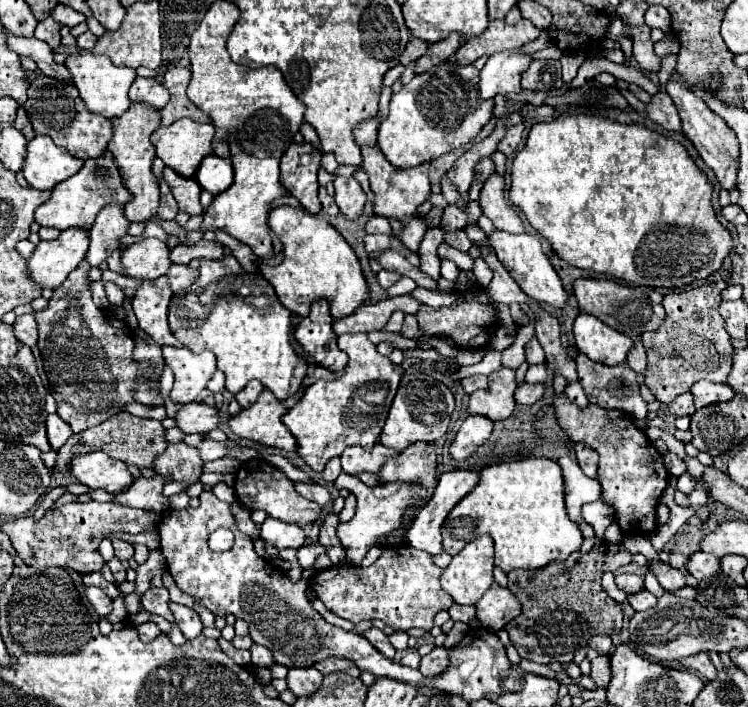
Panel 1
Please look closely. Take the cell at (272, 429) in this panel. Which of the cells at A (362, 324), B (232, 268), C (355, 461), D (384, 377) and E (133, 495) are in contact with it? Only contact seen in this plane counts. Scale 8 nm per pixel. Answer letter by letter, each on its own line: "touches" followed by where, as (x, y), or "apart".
A: apart
B: touches (273, 393)
C: apart
D: touches (290, 430)
E: apart

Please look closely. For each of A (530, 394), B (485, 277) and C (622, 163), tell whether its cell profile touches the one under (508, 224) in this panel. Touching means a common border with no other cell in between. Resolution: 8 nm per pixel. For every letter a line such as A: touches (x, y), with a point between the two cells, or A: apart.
A: apart
B: apart
C: touches (510, 203)

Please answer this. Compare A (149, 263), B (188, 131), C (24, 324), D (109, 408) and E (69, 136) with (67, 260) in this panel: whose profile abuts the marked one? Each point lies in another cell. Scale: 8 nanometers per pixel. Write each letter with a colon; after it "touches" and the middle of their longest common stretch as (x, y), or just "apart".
A: apart
B: apart
C: apart
D: touches (69, 273)
E: apart

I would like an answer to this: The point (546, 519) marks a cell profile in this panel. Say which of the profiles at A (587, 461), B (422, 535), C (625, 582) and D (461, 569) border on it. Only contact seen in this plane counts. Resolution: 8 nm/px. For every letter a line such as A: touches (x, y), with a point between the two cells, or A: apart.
A: apart
B: touches (453, 506)
C: apart
D: touches (477, 538)

